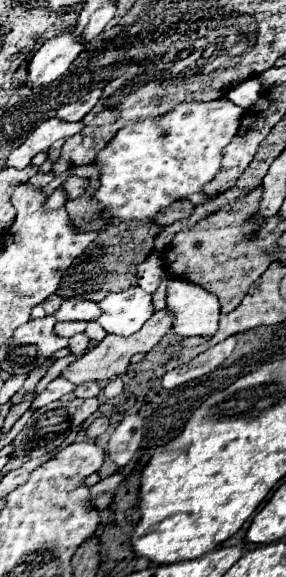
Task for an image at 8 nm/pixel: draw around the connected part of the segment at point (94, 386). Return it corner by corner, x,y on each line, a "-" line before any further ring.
88,382
82,386
76,386
74,394
78,398
90,398
90,396
98,396
100,394
100,382

